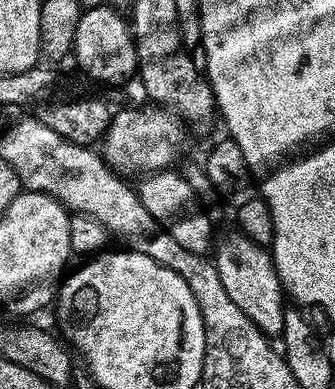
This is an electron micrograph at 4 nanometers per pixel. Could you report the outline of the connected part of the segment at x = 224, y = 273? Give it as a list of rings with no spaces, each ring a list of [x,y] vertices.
[[[243,231],[235,232],[226,234],[224,242],[221,245],[219,242],[215,246],[214,260],[218,279],[222,279],[222,287],[226,287],[230,300],[236,306],[242,307],[242,315],[246,315],[246,319],[250,319],[250,323],[259,327],[265,337],[279,338],[283,331],[286,294],[274,259],[265,246],[250,240]]]

